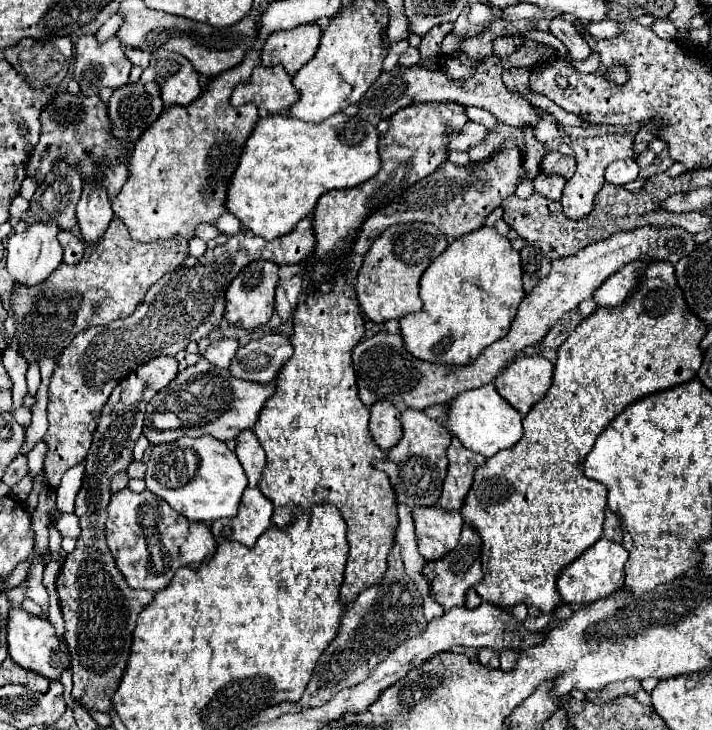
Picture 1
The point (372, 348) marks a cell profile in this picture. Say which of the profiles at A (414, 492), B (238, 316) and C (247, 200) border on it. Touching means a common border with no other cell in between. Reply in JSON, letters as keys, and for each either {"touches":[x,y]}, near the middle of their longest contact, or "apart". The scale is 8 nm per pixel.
{"A":{"touches":[415,408]},"B":"apart","C":"apart"}

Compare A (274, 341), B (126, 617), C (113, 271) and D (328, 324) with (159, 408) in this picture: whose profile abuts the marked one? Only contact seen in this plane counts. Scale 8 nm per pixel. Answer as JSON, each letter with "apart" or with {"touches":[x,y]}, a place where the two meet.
{"A":{"touches":[247,380]},"B":{"touches":[151,400]},"C":"apart","D":{"touches":[264,404]}}

